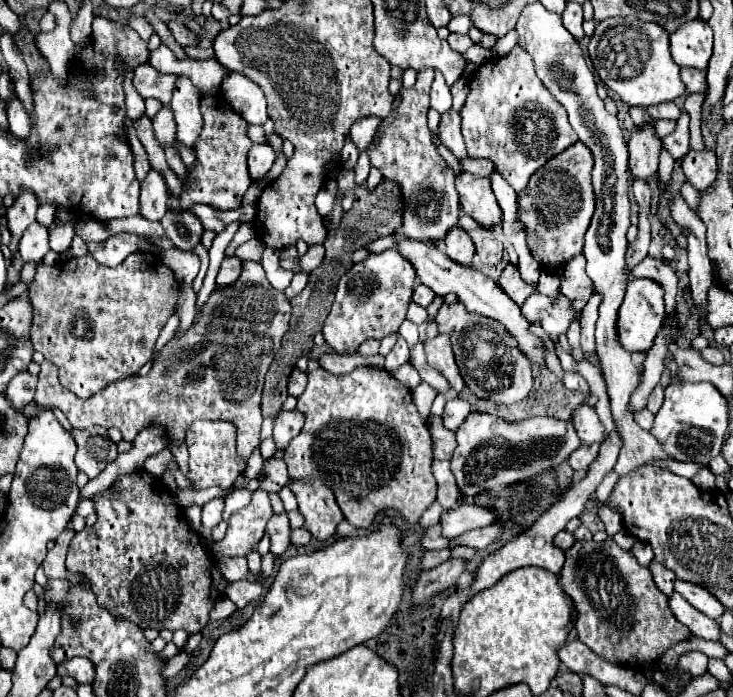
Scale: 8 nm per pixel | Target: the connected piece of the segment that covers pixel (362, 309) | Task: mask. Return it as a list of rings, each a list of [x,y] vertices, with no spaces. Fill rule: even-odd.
[[[385,250],[381,254],[369,254],[363,262],[351,266],[337,284],[335,302],[323,324],[325,342],[337,354],[351,354],[365,340],[381,340],[387,334],[399,330],[405,320],[407,308],[413,302],[413,286],[417,284],[417,272],[407,258],[401,258],[397,250]]]

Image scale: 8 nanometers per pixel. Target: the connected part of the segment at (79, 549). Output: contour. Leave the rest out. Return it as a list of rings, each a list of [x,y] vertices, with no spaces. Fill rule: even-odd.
[[[137,470],[117,478],[103,494],[95,494],[93,502],[99,520],[73,536],[67,554],[67,572],[85,574],[91,580],[91,590],[95,592],[99,606],[117,618],[131,620],[141,628],[185,630],[187,634],[201,632],[209,624],[209,614],[217,600],[225,596],[229,582],[221,574],[215,556],[203,544],[201,536],[191,530],[175,496],[167,492],[153,474]]]

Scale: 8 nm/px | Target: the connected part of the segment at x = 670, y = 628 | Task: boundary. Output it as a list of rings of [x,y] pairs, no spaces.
[[[611,538],[605,542],[575,542],[567,552],[567,560],[561,570],[561,586],[563,590],[571,596],[575,608],[577,608],[577,618],[575,618],[575,628],[579,632],[579,640],[585,642],[597,656],[605,658],[611,664],[617,666],[629,666],[635,670],[645,672],[649,666],[659,664],[663,654],[679,644],[689,640],[689,628],[677,618],[673,618],[673,612],[669,610],[669,598],[657,588],[653,574],[649,568],[639,566],[635,556],[631,552],[621,550]]]

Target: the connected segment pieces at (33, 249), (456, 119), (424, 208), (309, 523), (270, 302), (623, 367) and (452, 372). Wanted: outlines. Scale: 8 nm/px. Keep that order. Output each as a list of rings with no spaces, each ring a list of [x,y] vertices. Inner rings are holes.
[[[33,222],[19,242],[19,254],[25,262],[41,262],[49,252],[49,226]]]
[[[451,110],[447,114],[441,116],[441,124],[439,124],[439,136],[441,142],[457,156],[457,158],[469,158],[467,154],[467,146],[461,138],[461,116]]]
[[[421,70],[417,82],[409,90],[401,90],[401,104],[395,116],[393,126],[385,130],[377,146],[371,146],[371,166],[377,166],[383,172],[383,178],[393,180],[401,186],[405,198],[403,210],[403,228],[401,232],[407,238],[417,240],[441,240],[459,220],[459,202],[455,190],[455,174],[451,168],[443,166],[443,158],[437,152],[437,146],[431,140],[431,130],[427,128],[429,112],[429,86],[433,84],[435,70]]]
[[[295,480],[289,484],[289,488],[297,496],[299,510],[305,516],[305,528],[317,540],[331,538],[337,524],[343,520],[333,490],[319,480]]]
[[[243,262],[241,276],[225,288],[215,288],[209,300],[201,306],[195,314],[195,320],[189,330],[179,332],[173,336],[153,358],[153,366],[147,376],[131,376],[121,382],[111,382],[105,390],[97,392],[91,398],[77,398],[71,390],[65,390],[59,382],[57,370],[51,362],[41,364],[39,384],[35,392],[37,406],[53,406],[59,408],[73,428],[83,430],[89,426],[117,426],[123,432],[123,440],[133,442],[135,436],[147,426],[159,426],[167,440],[183,442],[185,430],[193,420],[229,420],[237,428],[237,456],[241,460],[249,460],[251,452],[259,446],[259,432],[261,432],[261,392],[263,380],[273,362],[275,352],[281,346],[281,338],[289,330],[291,318],[291,302],[289,298],[275,290],[269,280],[265,278],[265,270],[259,262]]]
[[[541,2],[529,4],[519,22],[519,46],[525,48],[533,60],[535,70],[541,82],[547,86],[547,90],[555,96],[557,102],[561,102],[567,110],[569,122],[573,130],[579,134],[579,140],[589,146],[595,158],[593,168],[593,188],[597,198],[597,208],[591,220],[591,226],[585,234],[585,258],[587,258],[587,276],[593,280],[597,294],[601,294],[601,306],[599,306],[599,320],[597,320],[597,354],[601,358],[603,366],[603,378],[607,384],[607,394],[611,398],[611,412],[615,418],[615,424],[619,426],[619,432],[625,440],[619,460],[615,464],[615,472],[619,476],[631,474],[633,470],[653,462],[653,460],[673,460],[669,454],[665,454],[665,448],[657,438],[653,438],[651,432],[641,430],[641,426],[635,424],[633,416],[627,410],[631,392],[639,386],[639,368],[631,360],[631,352],[627,352],[621,342],[617,342],[617,310],[621,308],[621,298],[625,296],[625,286],[633,280],[631,270],[625,262],[627,252],[627,230],[631,226],[631,202],[629,202],[629,182],[627,182],[627,168],[629,168],[629,150],[623,138],[623,132],[619,128],[617,116],[611,116],[603,100],[595,92],[595,78],[591,70],[585,64],[583,50],[579,48],[579,42],[565,30],[561,22],[561,14],[547,12]]]
[[[439,334],[435,338],[429,338],[425,340],[425,354],[427,354],[427,364],[435,370],[439,370],[447,380],[449,384],[453,386],[453,390],[461,392],[465,382],[461,378],[461,372],[455,364],[455,358],[453,358],[453,346],[449,342],[449,334]]]

